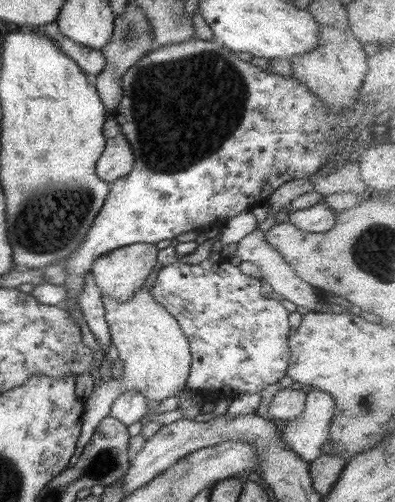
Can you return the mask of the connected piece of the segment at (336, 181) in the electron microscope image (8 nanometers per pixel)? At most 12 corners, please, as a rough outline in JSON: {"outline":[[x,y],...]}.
{"outline":[[348,161],[328,176],[308,179],[320,198],[370,192],[358,162]]}

